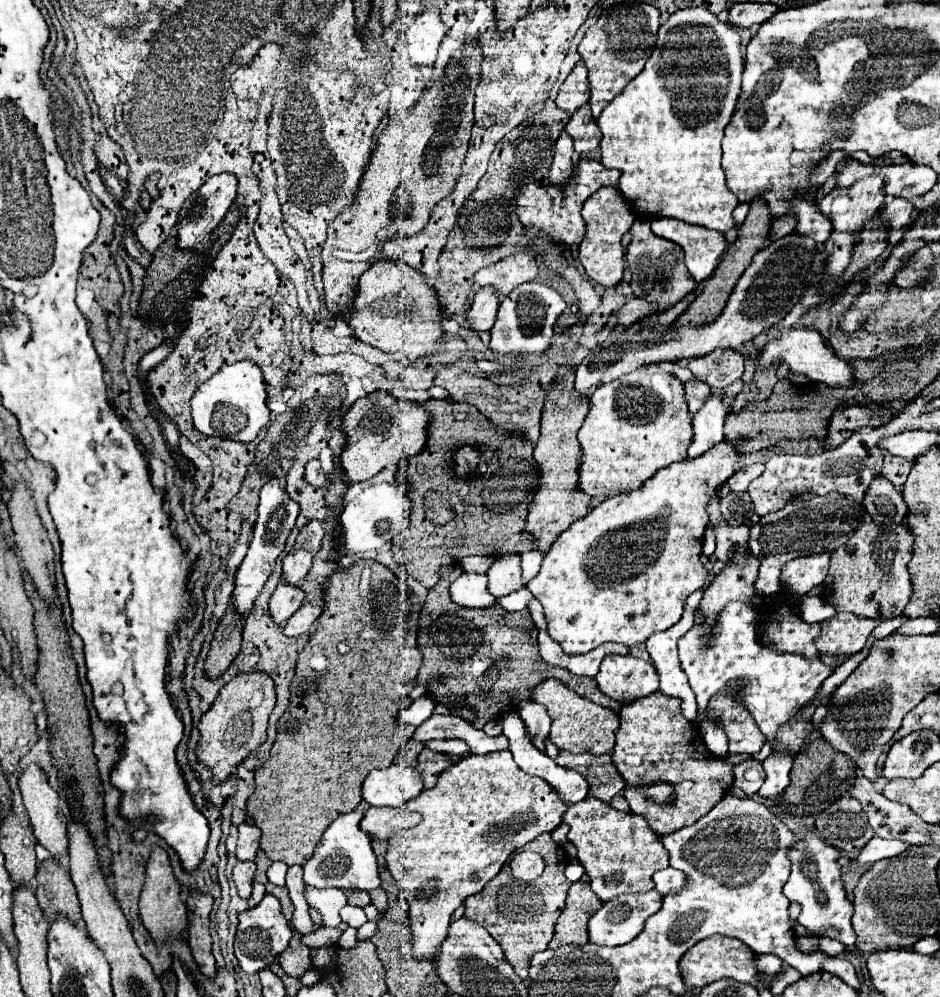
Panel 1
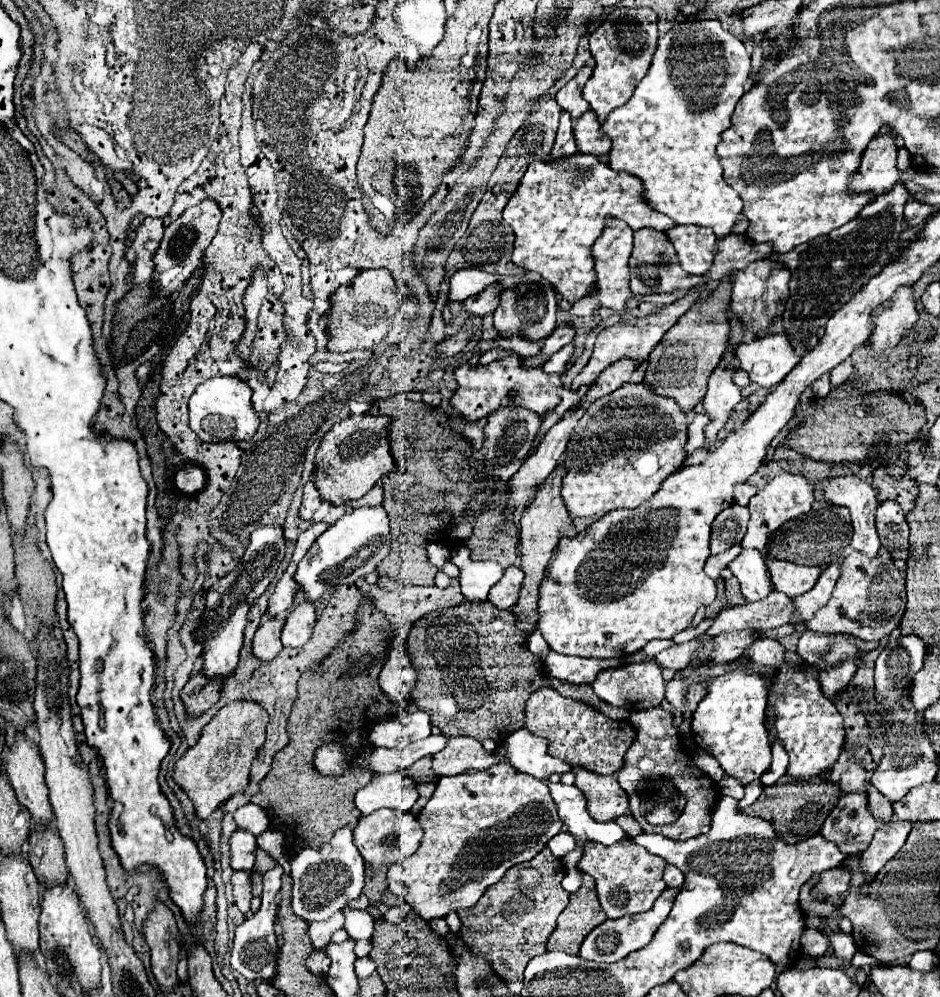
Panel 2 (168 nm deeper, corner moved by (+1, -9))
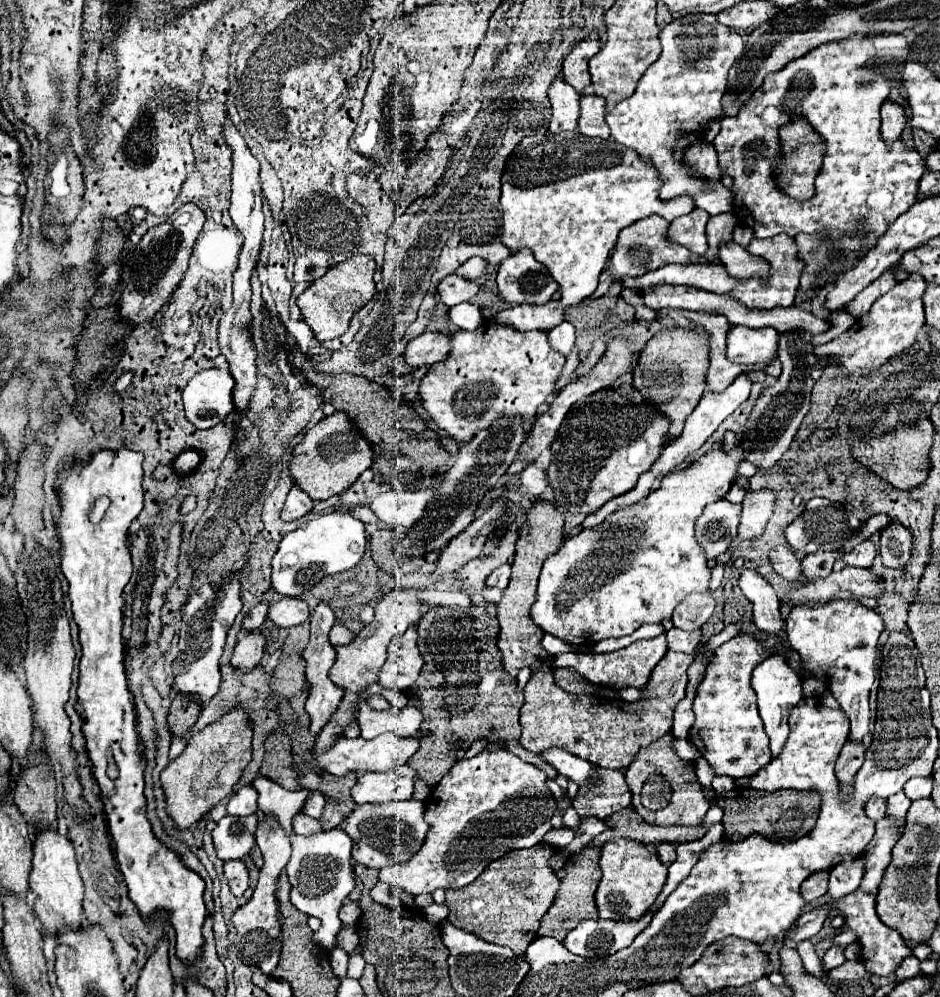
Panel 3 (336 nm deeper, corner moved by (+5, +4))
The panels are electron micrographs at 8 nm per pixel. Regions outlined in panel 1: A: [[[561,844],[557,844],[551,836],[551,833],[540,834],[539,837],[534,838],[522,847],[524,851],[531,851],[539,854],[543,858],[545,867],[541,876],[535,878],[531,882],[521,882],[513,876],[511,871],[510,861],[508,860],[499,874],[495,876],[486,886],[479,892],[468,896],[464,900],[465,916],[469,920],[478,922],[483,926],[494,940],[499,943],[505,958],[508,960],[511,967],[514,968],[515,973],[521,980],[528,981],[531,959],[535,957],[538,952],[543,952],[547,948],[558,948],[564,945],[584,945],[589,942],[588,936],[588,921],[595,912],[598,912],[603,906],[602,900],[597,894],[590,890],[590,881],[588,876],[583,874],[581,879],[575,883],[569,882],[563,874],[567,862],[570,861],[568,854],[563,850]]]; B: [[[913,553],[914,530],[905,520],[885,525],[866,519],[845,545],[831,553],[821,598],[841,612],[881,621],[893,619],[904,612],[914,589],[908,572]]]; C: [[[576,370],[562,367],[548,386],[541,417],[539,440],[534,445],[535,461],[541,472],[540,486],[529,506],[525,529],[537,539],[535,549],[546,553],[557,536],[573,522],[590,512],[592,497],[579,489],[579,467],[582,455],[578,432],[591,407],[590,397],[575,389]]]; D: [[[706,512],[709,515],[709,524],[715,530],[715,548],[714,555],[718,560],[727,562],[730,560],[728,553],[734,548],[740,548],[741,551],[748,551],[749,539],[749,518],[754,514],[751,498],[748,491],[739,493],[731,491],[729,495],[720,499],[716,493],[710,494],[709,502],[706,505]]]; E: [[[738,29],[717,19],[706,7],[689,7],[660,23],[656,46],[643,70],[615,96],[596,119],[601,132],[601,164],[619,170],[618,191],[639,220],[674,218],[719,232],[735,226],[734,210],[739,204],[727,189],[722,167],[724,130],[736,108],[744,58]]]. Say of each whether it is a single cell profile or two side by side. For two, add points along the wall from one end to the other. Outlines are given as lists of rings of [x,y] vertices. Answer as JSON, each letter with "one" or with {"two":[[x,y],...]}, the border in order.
{"A":{"two":[[572,884],[568,888],[563,909],[554,924],[553,934],[548,942],[549,946]]},"B":"one","C":"one","D":{"two":[[720,499],[720,514],[729,524],[747,525]]},"E":"one"}

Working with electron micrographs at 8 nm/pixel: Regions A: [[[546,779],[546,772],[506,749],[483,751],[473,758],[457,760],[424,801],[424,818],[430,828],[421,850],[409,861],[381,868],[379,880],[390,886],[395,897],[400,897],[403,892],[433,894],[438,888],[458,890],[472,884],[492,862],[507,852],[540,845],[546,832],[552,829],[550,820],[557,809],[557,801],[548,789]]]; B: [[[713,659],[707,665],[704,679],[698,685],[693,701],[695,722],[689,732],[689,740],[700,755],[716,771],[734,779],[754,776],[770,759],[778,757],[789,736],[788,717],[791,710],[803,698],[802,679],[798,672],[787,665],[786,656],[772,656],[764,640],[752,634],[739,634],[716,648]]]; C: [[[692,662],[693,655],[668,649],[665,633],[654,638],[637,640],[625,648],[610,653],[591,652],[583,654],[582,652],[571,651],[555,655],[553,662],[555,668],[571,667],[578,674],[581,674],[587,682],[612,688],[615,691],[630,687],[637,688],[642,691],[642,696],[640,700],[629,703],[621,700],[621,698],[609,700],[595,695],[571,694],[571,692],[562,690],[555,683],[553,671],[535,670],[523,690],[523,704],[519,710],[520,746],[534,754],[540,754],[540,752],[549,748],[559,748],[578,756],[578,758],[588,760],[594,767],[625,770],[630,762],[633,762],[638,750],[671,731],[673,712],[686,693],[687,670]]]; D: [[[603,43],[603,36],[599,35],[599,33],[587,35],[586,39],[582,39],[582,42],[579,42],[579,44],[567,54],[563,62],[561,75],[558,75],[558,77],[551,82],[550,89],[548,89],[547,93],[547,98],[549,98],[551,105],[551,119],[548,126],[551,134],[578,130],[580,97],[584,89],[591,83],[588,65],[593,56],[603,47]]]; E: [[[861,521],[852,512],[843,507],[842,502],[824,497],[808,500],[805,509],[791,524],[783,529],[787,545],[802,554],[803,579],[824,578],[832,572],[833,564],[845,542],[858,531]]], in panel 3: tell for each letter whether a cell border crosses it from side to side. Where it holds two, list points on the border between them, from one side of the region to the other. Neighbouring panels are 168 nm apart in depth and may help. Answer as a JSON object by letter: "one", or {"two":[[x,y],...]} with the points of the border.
{"A":"one","B":{"two":[[768,653],[751,672],[750,684],[756,698],[756,706],[768,739],[772,758]]},"C":{"two":[[668,649],[651,670],[649,678],[641,690]]},"D":{"two":[[561,75],[567,83],[581,94]]},"E":{"two":[[836,552],[818,550],[803,555]]}}

